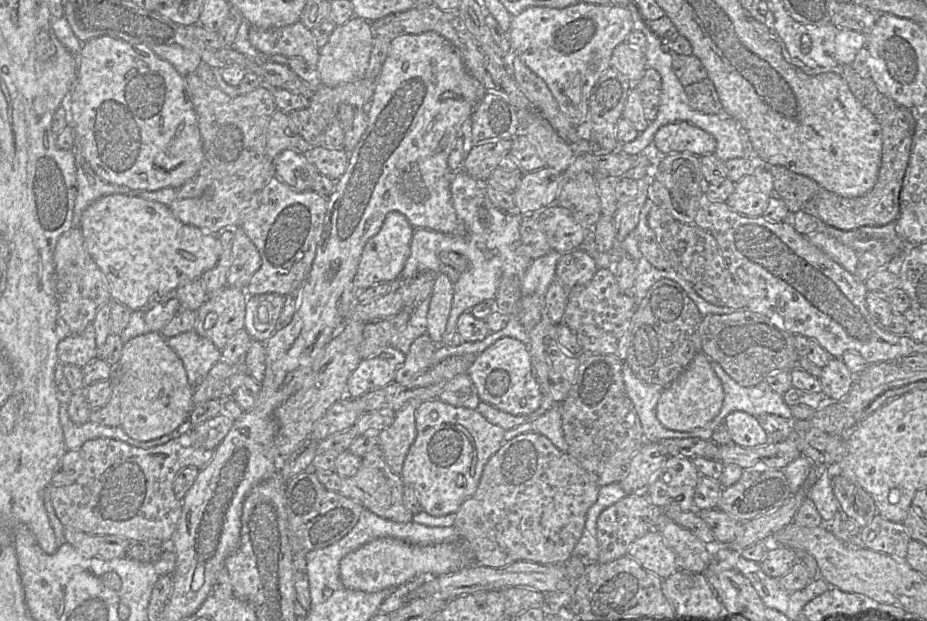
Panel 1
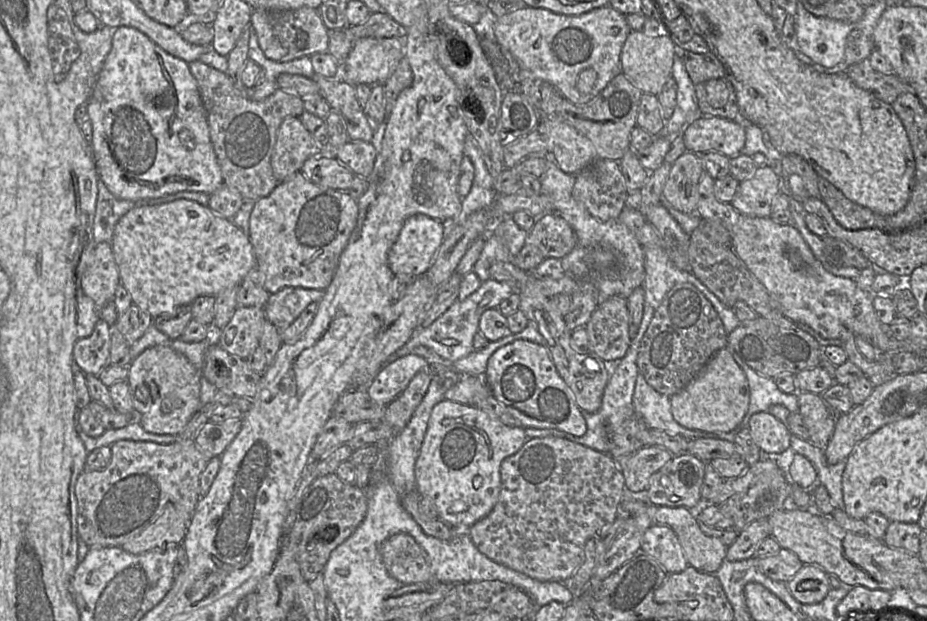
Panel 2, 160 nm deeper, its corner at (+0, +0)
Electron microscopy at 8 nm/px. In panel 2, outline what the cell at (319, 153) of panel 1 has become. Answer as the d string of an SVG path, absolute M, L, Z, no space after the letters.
M349 141L337 150L335 158L356 176L366 179L373 170L376 155L377 149L371 141Z

